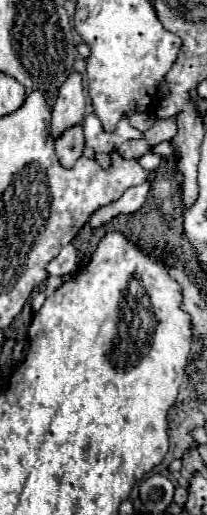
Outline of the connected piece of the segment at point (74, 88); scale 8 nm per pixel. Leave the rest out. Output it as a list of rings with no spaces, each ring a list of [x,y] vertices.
[[[73,71],[67,81],[61,85],[59,95],[53,105],[51,119],[51,135],[59,137],[67,127],[73,127],[83,121],[85,113],[85,91],[83,91],[83,75]]]

